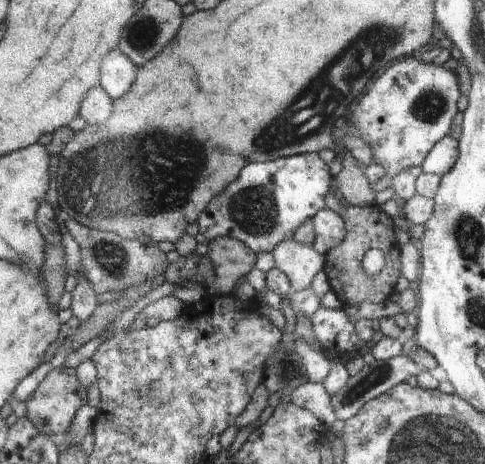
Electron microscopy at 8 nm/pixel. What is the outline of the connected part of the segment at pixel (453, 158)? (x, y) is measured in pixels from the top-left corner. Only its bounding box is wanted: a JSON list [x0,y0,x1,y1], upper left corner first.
[421,135,460,176]

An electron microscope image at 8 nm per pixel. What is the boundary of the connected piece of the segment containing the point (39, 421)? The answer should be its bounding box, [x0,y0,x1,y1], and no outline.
[27,365,90,435]

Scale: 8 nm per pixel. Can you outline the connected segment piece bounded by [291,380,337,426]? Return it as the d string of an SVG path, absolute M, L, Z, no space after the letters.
M312 382L299 386L291 394L291 403L309 410L321 425L332 426L337 420L332 410L331 396L326 392L323 382Z

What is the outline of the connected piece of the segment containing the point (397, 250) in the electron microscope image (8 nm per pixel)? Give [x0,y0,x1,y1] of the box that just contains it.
[324,190,402,306]

